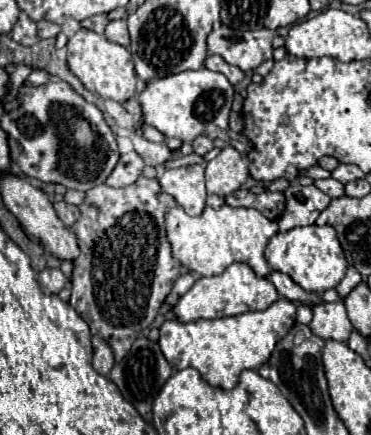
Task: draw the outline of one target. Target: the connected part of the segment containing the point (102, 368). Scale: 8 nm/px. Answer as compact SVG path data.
M93 337L93 367L97 373L107 375L113 369L113 351L111 347L101 339L101 337Z

